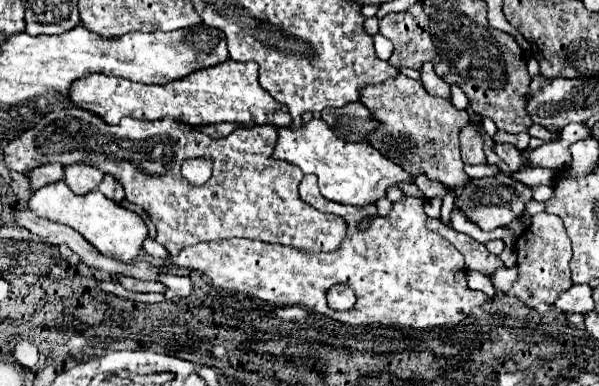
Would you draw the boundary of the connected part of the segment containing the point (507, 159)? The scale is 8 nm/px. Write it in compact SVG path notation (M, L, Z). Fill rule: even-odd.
M494 145L494 151L496 151L498 157L510 167L512 173L516 173L516 171L520 171L520 169L524 169L524 167L530 165L530 163L522 157L520 149L516 149L514 145Z

